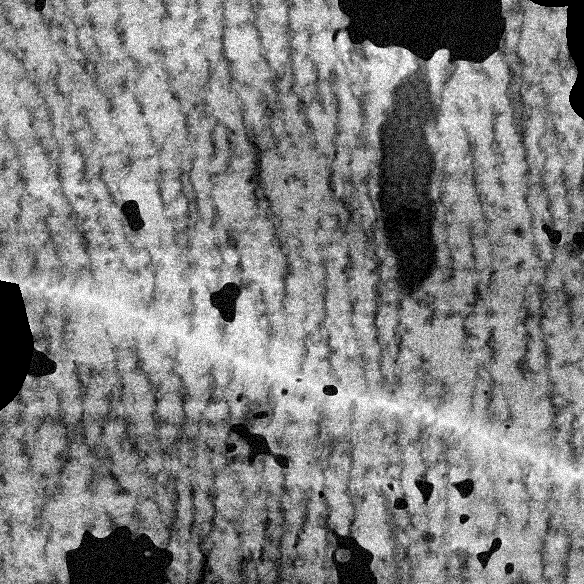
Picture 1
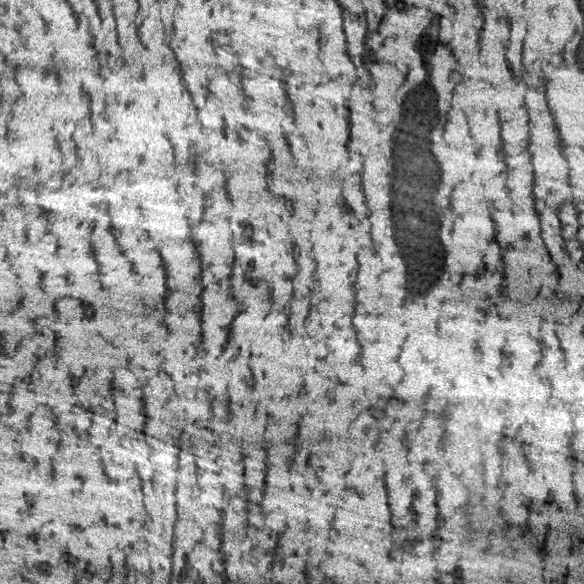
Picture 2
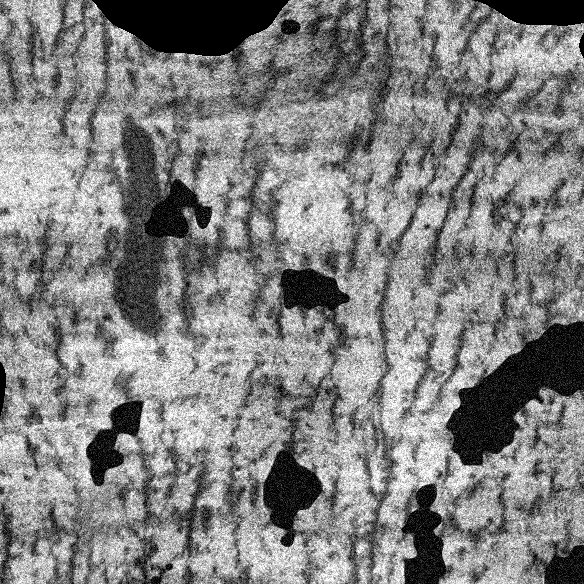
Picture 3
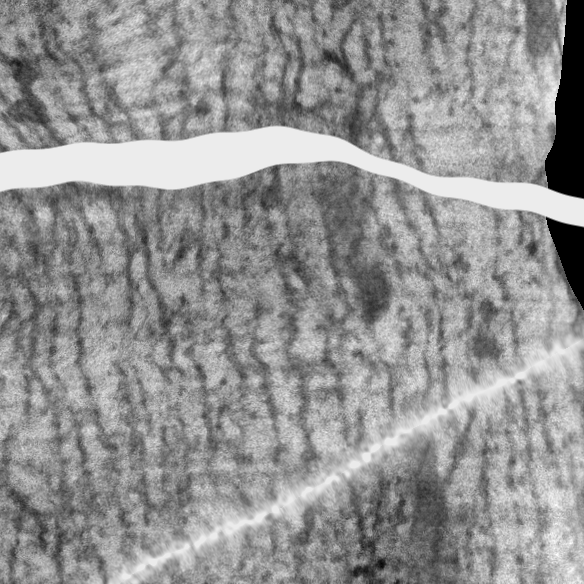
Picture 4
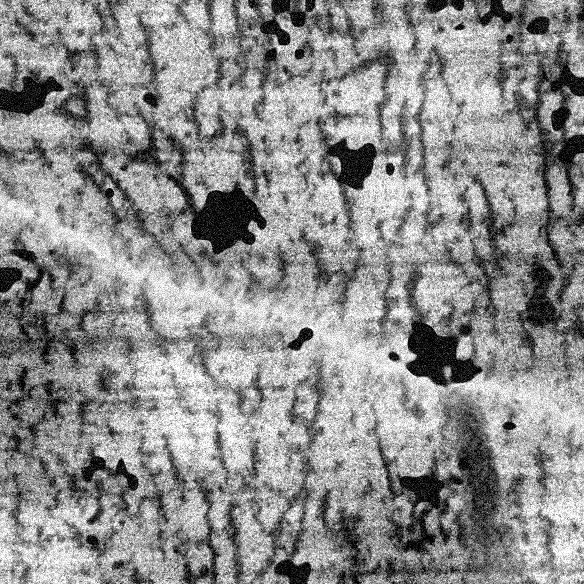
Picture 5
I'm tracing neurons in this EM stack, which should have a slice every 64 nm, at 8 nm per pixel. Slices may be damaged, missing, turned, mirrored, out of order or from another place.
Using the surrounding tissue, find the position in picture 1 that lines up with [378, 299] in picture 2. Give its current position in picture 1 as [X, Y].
[374, 296]

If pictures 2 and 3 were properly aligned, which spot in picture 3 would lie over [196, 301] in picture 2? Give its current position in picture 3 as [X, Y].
[377, 345]

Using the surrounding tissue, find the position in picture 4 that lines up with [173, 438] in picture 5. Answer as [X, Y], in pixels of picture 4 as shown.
[95, 474]

